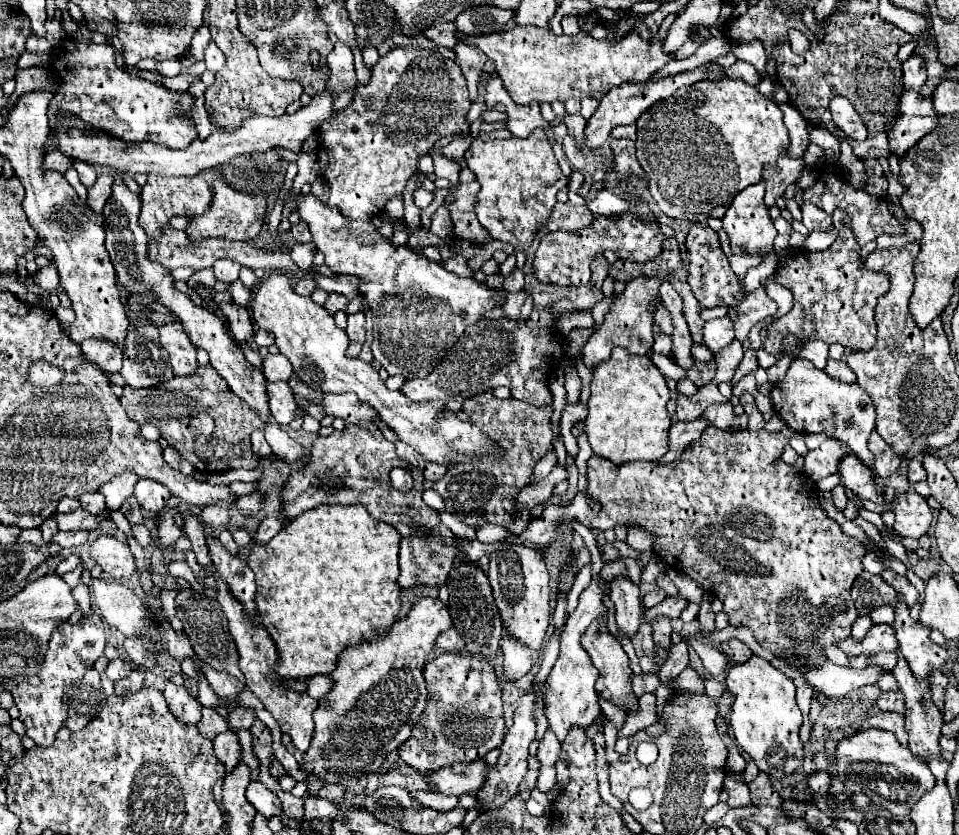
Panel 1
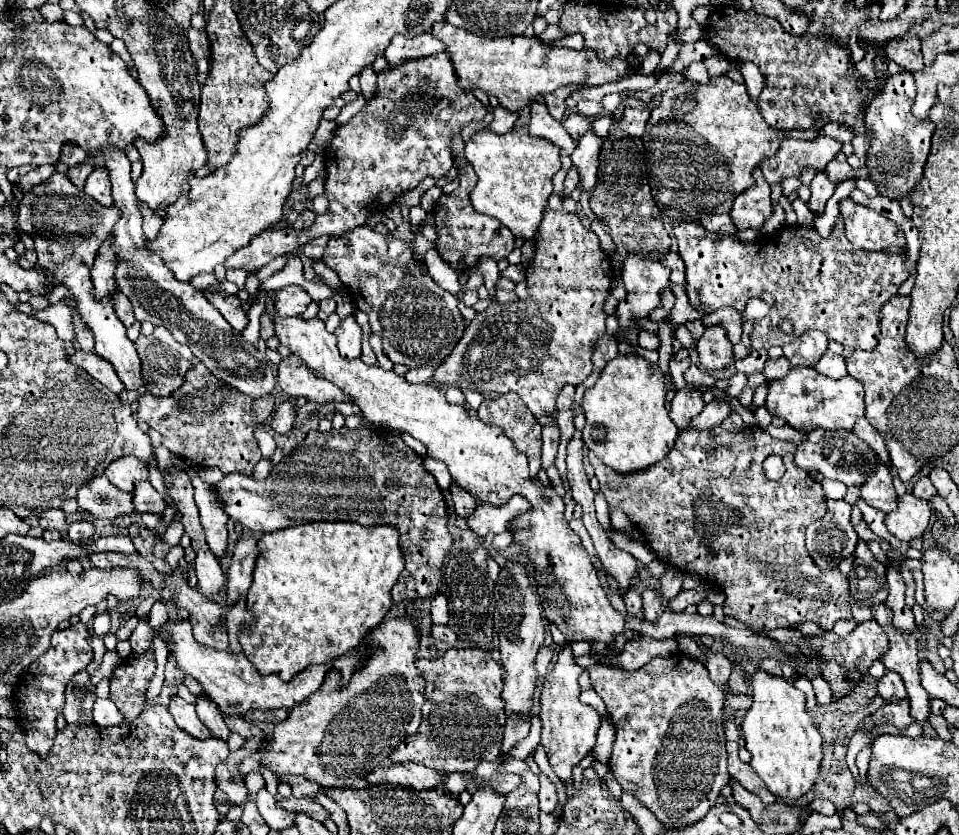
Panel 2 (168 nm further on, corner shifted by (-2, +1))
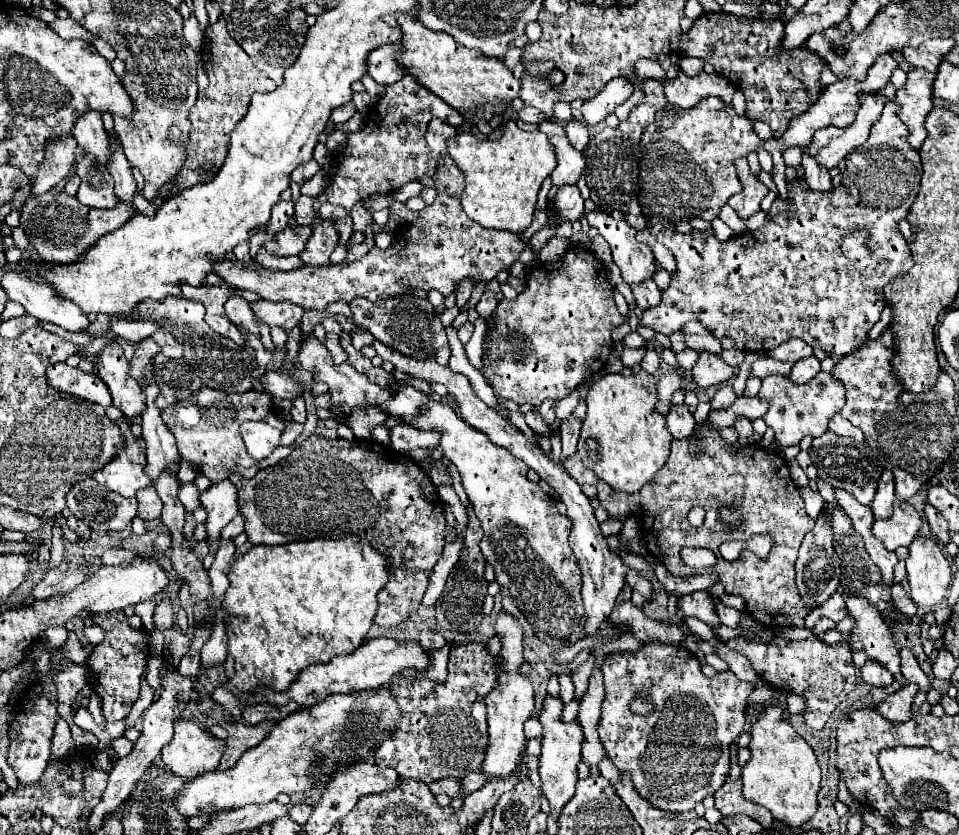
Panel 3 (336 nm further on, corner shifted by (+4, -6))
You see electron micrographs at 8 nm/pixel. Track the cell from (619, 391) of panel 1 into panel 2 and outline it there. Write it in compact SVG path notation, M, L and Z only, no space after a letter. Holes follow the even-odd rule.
M634 353L614 357L612 361L606 363L598 383L584 393L582 409L586 413L586 425L582 429L582 437L584 437L586 447L620 475L630 475L662 461L672 449L674 439L678 435L678 427L668 417L664 399L666 399L664 373L660 371L658 365L652 365L644 357L634 355Z

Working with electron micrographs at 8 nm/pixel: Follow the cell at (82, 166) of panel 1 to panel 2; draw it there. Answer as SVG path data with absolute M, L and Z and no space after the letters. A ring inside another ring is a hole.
M80 163L80 165L74 165L74 167L70 167L68 169L68 177L70 177L70 181L76 185L76 187L84 187L84 181L86 181L86 177L92 173L92 165L90 163Z

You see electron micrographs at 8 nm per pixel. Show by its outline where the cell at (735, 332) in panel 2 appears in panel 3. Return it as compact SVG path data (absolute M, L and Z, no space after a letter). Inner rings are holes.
M692 320L688 322L684 328L684 340L686 340L686 346L692 348L692 350L708 350L708 352L716 352L720 354L722 352L722 344L718 338L714 338L714 334L704 328L698 320Z

